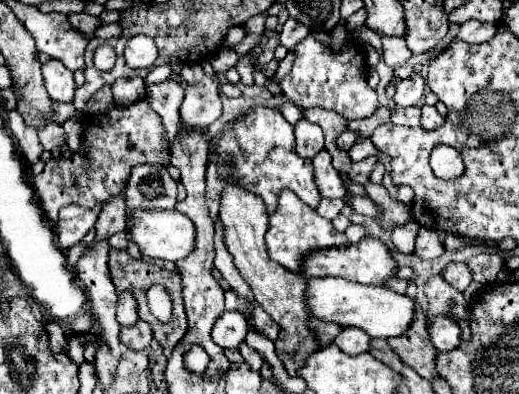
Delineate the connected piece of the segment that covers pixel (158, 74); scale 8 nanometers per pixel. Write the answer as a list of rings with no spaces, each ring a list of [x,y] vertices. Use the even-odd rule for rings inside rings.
[[[169,64],[154,68],[144,79],[146,86],[154,83],[162,82],[169,78],[172,70]]]

